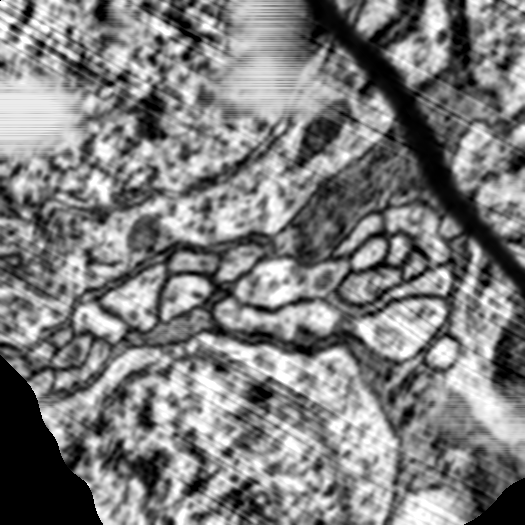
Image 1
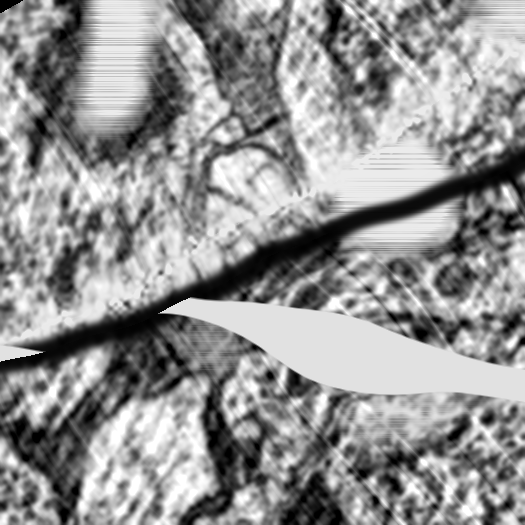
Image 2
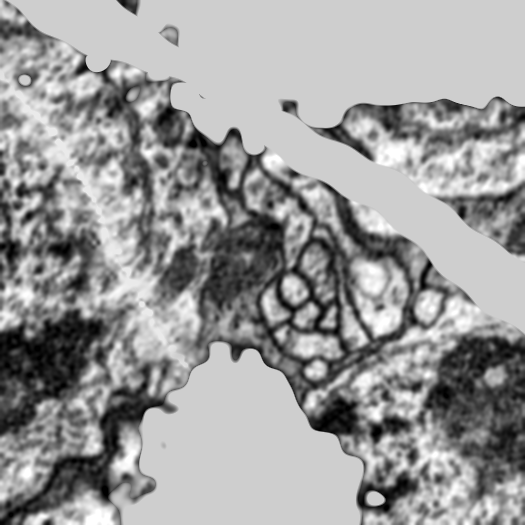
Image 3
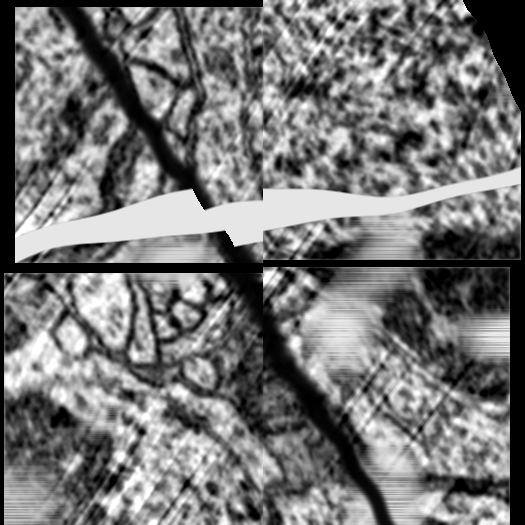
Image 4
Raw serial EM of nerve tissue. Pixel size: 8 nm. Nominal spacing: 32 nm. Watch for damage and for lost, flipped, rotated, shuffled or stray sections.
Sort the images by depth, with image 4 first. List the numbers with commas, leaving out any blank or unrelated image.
4, 1, 3, 2

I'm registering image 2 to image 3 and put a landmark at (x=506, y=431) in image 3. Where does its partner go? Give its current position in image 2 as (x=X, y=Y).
(x=73, y=87)

